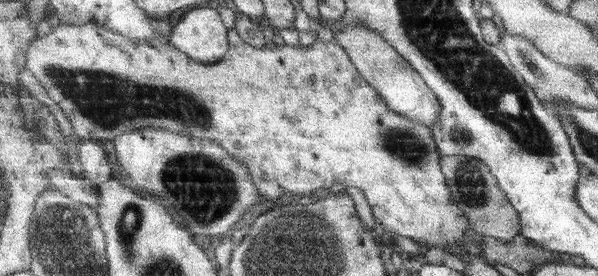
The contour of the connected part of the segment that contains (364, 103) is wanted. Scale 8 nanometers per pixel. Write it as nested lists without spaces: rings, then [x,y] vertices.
[[[96,22],[86,25],[70,25],[61,23],[59,27],[52,29],[50,33],[31,41],[27,51],[27,69],[36,77],[37,81],[44,87],[48,96],[54,100],[63,113],[68,117],[75,134],[84,140],[111,140],[120,135],[137,132],[146,127],[168,129],[174,133],[200,137],[218,142],[230,155],[238,161],[246,163],[250,170],[253,182],[257,185],[261,195],[268,200],[278,200],[284,196],[310,196],[318,189],[332,187],[339,183],[341,185],[358,187],[362,190],[372,209],[374,219],[381,223],[384,231],[393,236],[404,236],[418,242],[420,245],[443,248],[450,254],[457,255],[461,260],[465,257],[466,249],[462,247],[467,239],[467,231],[471,227],[468,216],[462,208],[453,201],[452,190],[442,169],[442,153],[438,149],[436,138],[431,129],[426,125],[412,121],[397,110],[389,108],[381,93],[370,85],[366,78],[359,73],[358,68],[351,60],[349,53],[339,44],[334,42],[322,43],[314,41],[310,46],[282,45],[279,47],[267,46],[258,49],[246,43],[238,33],[236,27],[229,29],[229,52],[225,58],[214,64],[205,64],[191,58],[187,53],[174,47],[174,44],[163,38],[150,38],[149,40],[131,40],[116,30],[107,28]]]

